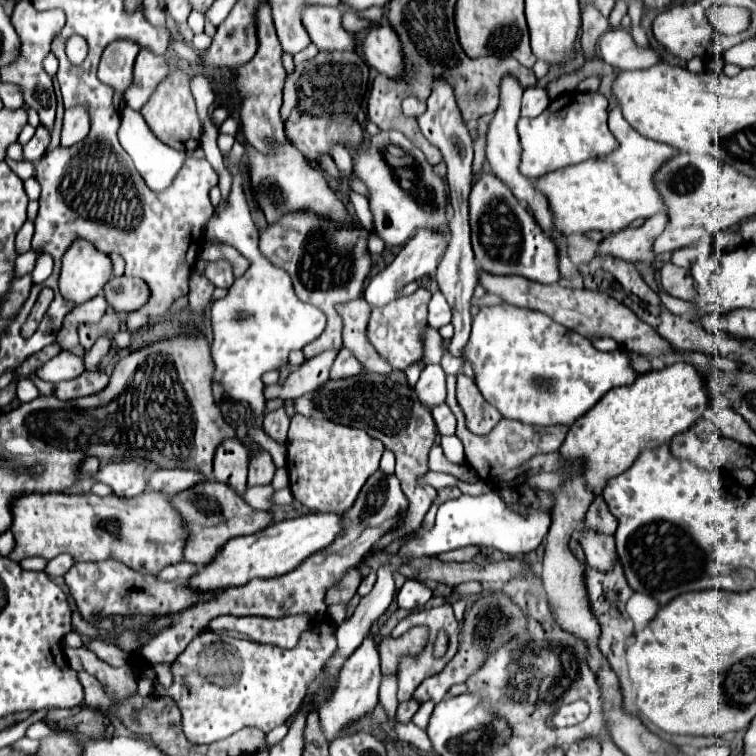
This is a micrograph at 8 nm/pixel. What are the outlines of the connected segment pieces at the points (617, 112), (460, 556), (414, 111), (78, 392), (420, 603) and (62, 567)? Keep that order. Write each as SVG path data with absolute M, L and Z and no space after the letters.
M613 108L609 112L609 128L619 140L619 148L613 154L561 168L535 180L537 190L547 198L553 216L553 230L557 234L571 236L589 230L613 234L627 228L637 218L651 218L665 210L661 196L653 186L653 174L665 158L679 150L637 134L623 118L621 108Z
M465 546L465 548L459 548L459 550L451 550L451 552L445 552L445 554L439 554L437 558L441 560L453 560L453 562L469 562L473 560L477 554L481 552L479 546Z
M407 96L407 98L401 102L401 106L403 106L403 114L405 114L405 116L419 118L419 116L425 112L427 102L421 102L421 100L415 98L415 96Z
M85 370L81 376L67 380L67 382L59 382L53 386L53 396L57 396L59 400L73 400L73 398L81 398L81 396L91 396L101 392L109 382L109 376L103 370Z
M405 580L405 584L401 586L401 590L397 594L397 604L399 604L399 608L405 608L405 610L423 608L431 600L431 594L433 594L431 588L425 586L423 582Z
M63 554L63 556L57 556L57 558L49 560L43 572L45 572L49 578L57 578L57 576L63 576L71 566L73 566L73 560L69 560L67 554Z

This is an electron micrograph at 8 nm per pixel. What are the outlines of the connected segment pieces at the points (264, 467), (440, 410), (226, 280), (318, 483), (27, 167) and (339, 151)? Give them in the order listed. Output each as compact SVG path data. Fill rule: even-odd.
M261 450L257 456L249 462L249 484L271 484L275 474L275 464L271 460L271 454Z
M447 404L445 406L437 406L437 410L433 410L433 420L435 420L435 426L437 426L441 436L455 434L455 416L449 410Z
M211 262L205 270L205 276L219 288L229 288L233 284L233 272L227 262Z
M297 414L289 426L287 438L287 470L291 476L291 492L295 500L312 512L335 512L341 515L355 502L359 490L367 482L367 478L379 470L379 460L383 454L383 446L377 438L371 438L365 430L343 426L331 422L323 416L301 416Z
M5 158L5 162L9 164L9 168L11 168L21 180L27 180L27 178L31 178L31 176L35 174L33 164L27 162L27 160L23 160L23 162L15 162L15 160L11 160L11 158Z
M335 146L335 150L333 150L333 160L335 160L335 164L337 164L337 168L341 170L341 172L345 172L345 174L351 174L353 170L353 162L351 162L351 154L347 152L347 150L343 150L341 146Z

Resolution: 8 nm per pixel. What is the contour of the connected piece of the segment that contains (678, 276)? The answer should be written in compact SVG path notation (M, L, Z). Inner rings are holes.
M667 262L661 268L661 286L667 294L683 300L693 300L695 298L695 280L691 278L689 270L673 266Z

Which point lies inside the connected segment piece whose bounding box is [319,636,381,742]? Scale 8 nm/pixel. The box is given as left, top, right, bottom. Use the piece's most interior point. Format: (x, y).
(355, 693)

